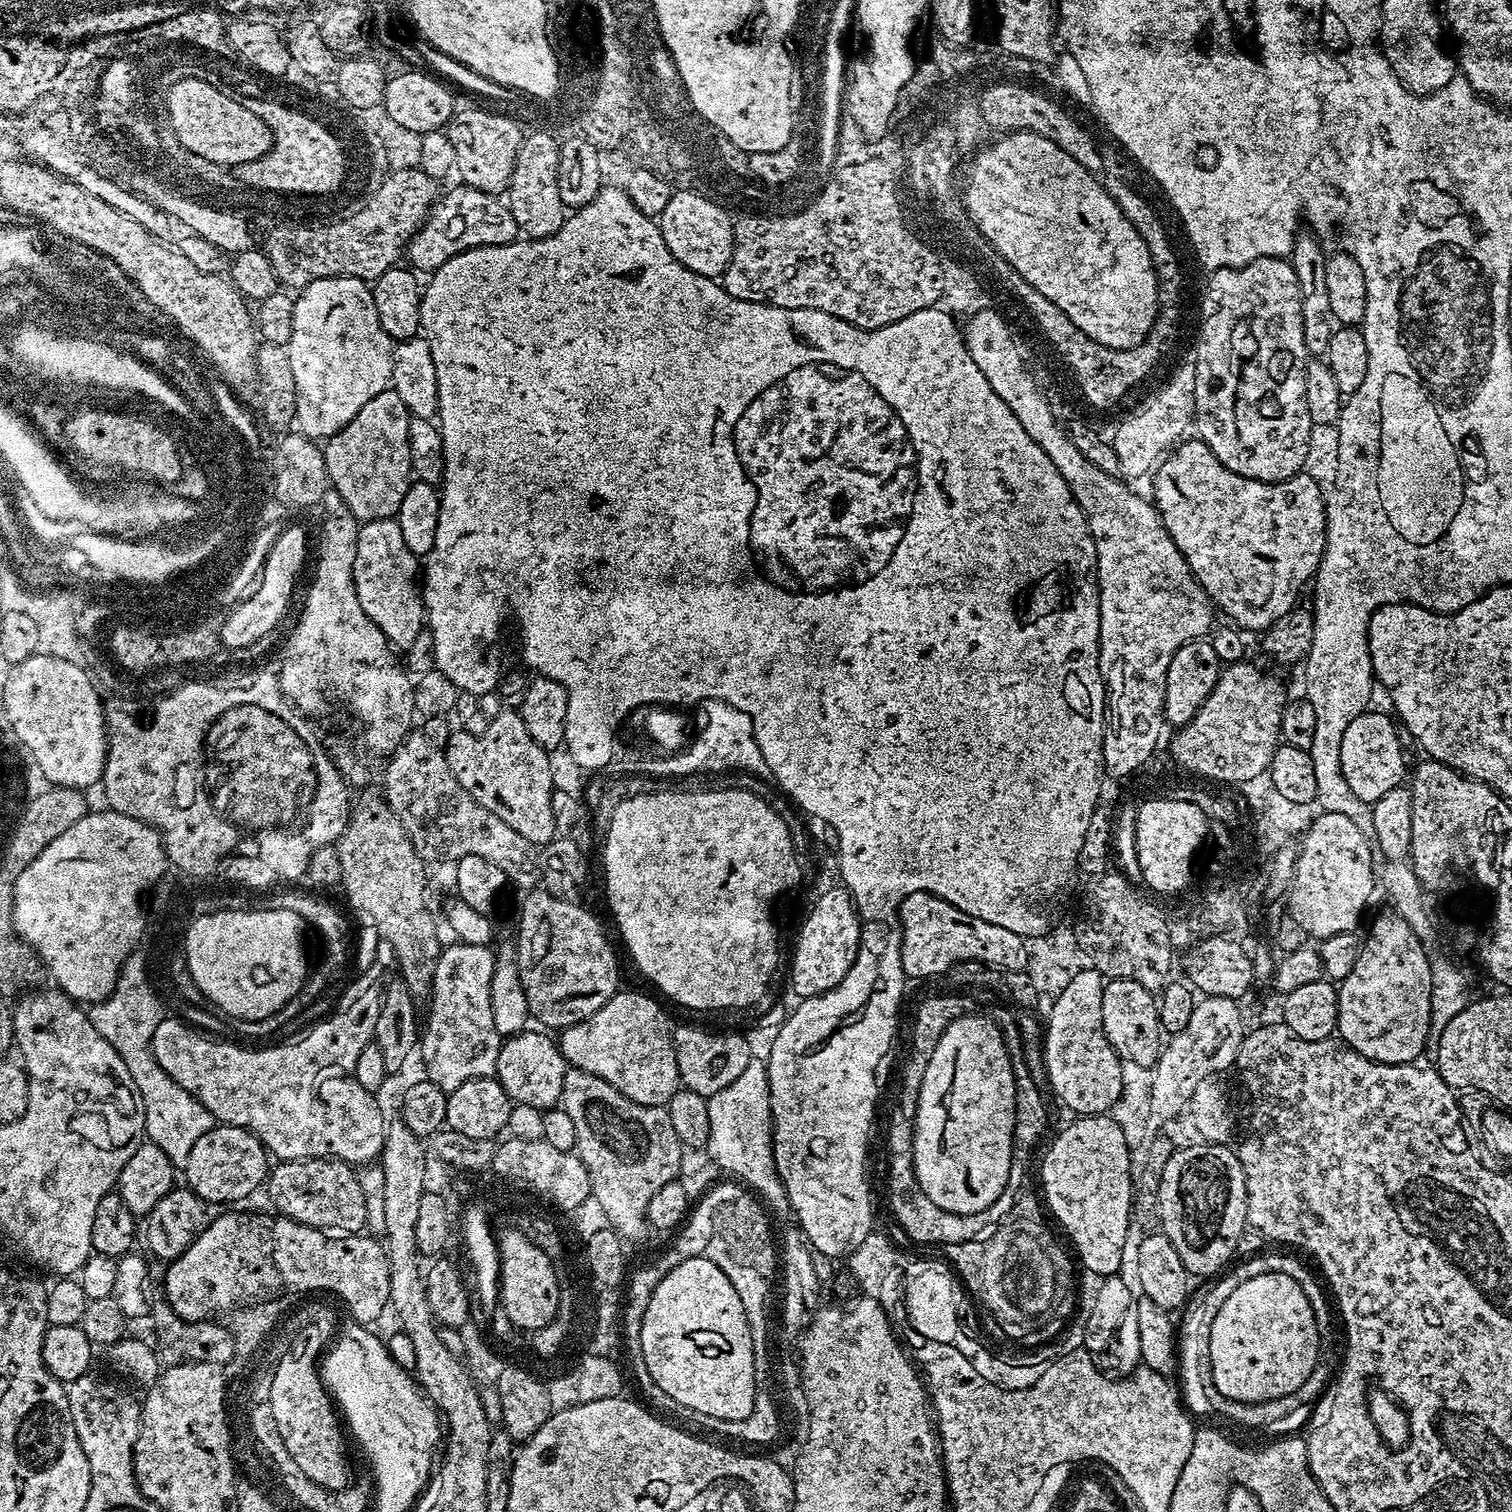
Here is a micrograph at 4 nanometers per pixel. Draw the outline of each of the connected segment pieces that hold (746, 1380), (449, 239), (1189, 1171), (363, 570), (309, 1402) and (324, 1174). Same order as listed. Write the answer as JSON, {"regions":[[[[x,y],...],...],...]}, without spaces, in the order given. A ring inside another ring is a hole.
{"regions":[[[[707,1255],[690,1257],[688,1261],[682,1262],[674,1270],[670,1270],[670,1274],[666,1274],[666,1278],[662,1278],[658,1282],[658,1286],[650,1298],[650,1306],[645,1308],[646,1314],[639,1319],[642,1322],[642,1334],[640,1335],[642,1338],[642,1358],[644,1359],[642,1368],[643,1371],[648,1371],[645,1372],[647,1379],[656,1382],[674,1402],[679,1404],[681,1409],[689,1408],[692,1412],[701,1412],[706,1418],[742,1420],[755,1413],[758,1369],[756,1366],[756,1346],[753,1344],[750,1334],[750,1322],[746,1318],[746,1310],[742,1310],[742,1298],[738,1298],[738,1290],[734,1290],[734,1286],[730,1286],[730,1278],[726,1278],[726,1274],[722,1274],[722,1270],[718,1270],[718,1266],[714,1266],[714,1262],[710,1262]]],[[[461,183],[459,187],[452,188],[449,192],[447,189],[437,199],[436,204],[428,211],[422,227],[409,240],[406,260],[413,269],[431,274],[446,266],[450,258],[466,250],[512,244],[520,236],[514,214],[510,214],[507,203],[499,195],[483,192],[466,183]]],[[[1197,1143],[1189,1148],[1177,1147],[1170,1162],[1166,1162],[1166,1170],[1162,1170],[1158,1224],[1170,1242],[1174,1242],[1174,1250],[1178,1250],[1178,1258],[1182,1258],[1186,1270],[1193,1277],[1212,1278],[1229,1267],[1228,1259],[1235,1254],[1246,1233],[1246,1178],[1239,1155],[1228,1144]]],[[[395,518],[390,520],[365,520],[358,530],[358,546],[354,550],[354,590],[362,610],[386,634],[389,644],[406,650],[418,634],[425,631],[426,613],[418,577],[422,572],[421,561],[402,539],[402,526]]],[[[307,1339],[294,1341],[285,1350],[284,1357],[275,1361],[266,1402],[274,1410],[278,1434],[282,1434],[286,1450],[290,1450],[294,1467],[322,1488],[347,1488],[350,1477],[348,1464],[344,1461],[344,1440],[340,1437],[341,1421],[333,1397],[321,1380],[318,1358],[316,1360],[316,1354],[321,1350],[321,1345],[310,1345]]],[[[285,1160],[269,1171],[267,1188],[268,1200],[281,1216],[301,1221],[310,1228],[335,1230],[340,1234],[360,1234],[365,1231],[366,1194],[362,1194],[357,1169],[343,1160]]]]}

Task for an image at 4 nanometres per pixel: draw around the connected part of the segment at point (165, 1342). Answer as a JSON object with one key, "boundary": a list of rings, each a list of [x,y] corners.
{"boundary":[[[167,1299],[151,1301],[147,1323],[152,1323],[152,1336],[156,1359],[164,1368],[173,1368],[179,1364],[219,1364],[227,1366],[238,1355],[236,1339],[223,1323],[210,1320],[178,1319],[176,1311],[168,1305]]]}

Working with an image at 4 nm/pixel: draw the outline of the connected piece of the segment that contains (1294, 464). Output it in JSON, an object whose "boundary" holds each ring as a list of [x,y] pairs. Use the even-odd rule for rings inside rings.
{"boundary":[[[1263,256],[1241,268],[1217,268],[1211,273],[1208,280],[1208,289],[1204,292],[1204,308],[1212,312],[1205,318],[1204,324],[1208,333],[1196,340],[1196,377],[1194,378],[1194,402],[1196,403],[1196,419],[1194,432],[1199,439],[1226,466],[1226,470],[1234,470],[1234,474],[1242,474],[1251,480],[1260,480],[1264,484],[1277,484],[1280,480],[1289,480],[1291,476],[1301,475],[1305,471],[1308,443],[1310,442],[1313,422],[1310,410],[1306,410],[1306,374],[1305,367],[1310,359],[1306,350],[1306,342],[1302,338],[1302,294],[1298,286],[1298,278],[1294,274],[1291,263],[1279,256]]]}

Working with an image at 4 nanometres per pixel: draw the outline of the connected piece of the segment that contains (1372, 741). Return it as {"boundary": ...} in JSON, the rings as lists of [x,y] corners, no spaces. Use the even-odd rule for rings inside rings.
{"boundary":[[[1364,712],[1354,718],[1350,726],[1346,726],[1346,735],[1342,737],[1342,774],[1346,774],[1350,790],[1354,790],[1354,794],[1358,794],[1358,798],[1362,798],[1362,802],[1367,804],[1372,804],[1382,798],[1382,794],[1401,787],[1406,780],[1404,748],[1400,745],[1401,733],[1397,721],[1385,712]]]}

